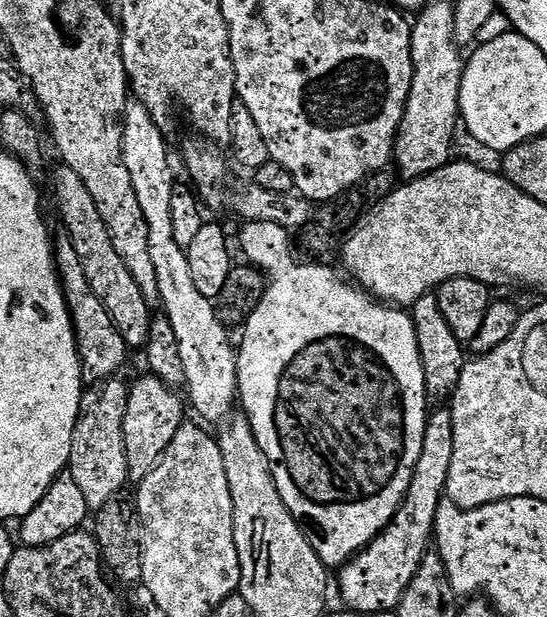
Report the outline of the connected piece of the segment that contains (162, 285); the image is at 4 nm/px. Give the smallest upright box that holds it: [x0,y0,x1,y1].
[123,99,239,423]

